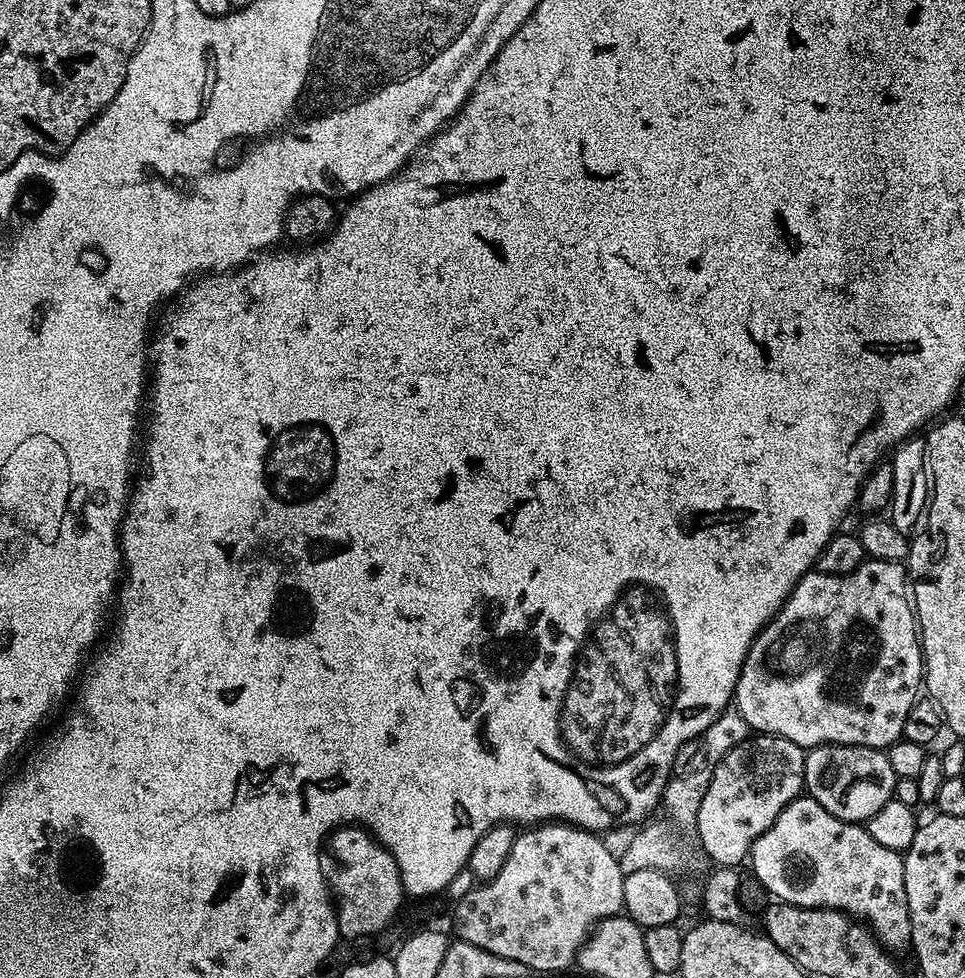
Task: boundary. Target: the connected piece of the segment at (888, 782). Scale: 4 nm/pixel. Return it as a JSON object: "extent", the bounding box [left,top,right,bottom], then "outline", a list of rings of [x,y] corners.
{"extent":[804,744,897,824],"outline":[[[820,744],[807,749],[804,758],[804,787],[834,818],[864,824],[878,814],[896,791],[897,776],[891,769],[887,751],[849,744]]]}

